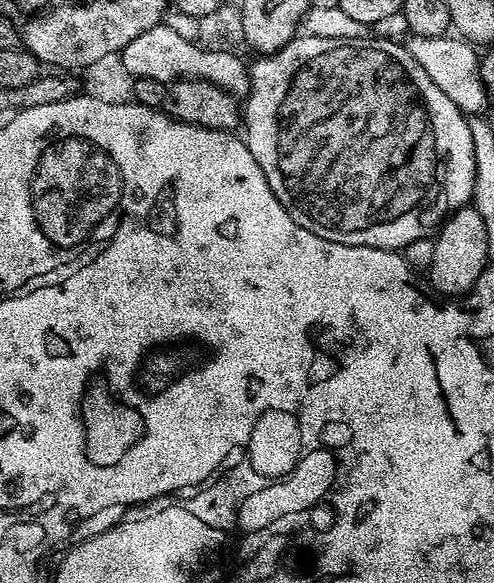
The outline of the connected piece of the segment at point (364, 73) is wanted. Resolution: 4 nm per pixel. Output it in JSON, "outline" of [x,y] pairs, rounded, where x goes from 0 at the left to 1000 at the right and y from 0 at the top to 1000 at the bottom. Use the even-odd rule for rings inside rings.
{"outline":[[[603,60],[571,84],[522,98],[528,99],[504,111],[504,156],[492,173],[492,240],[508,266],[516,266],[516,280],[524,280],[532,300],[540,300],[540,314],[549,328],[557,328],[557,341],[573,348],[605,389],[621,389],[630,403],[670,410],[670,417],[820,431],[826,420],[840,419],[858,403],[860,393],[883,395],[909,367],[943,357],[955,346],[964,317],[964,269],[951,202],[929,184],[921,184],[921,177],[913,177],[913,170],[905,170],[905,163],[897,163],[881,142],[872,142],[872,129],[864,129],[864,122],[840,108],[818,75],[757,60],[717,70]],[[885,201],[893,206],[893,235],[901,240],[899,269],[893,235],[885,228]]]}

